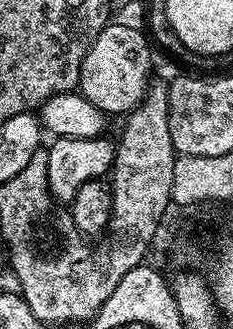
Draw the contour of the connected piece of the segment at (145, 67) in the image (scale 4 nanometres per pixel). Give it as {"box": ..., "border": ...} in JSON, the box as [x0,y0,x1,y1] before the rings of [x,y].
{"box":[77,24,152,116],"border":[[[108,24],[100,32],[100,36],[96,36],[96,40],[92,44],[92,48],[88,48],[88,56],[84,56],[84,64],[80,68],[80,80],[77,89],[92,104],[96,104],[96,108],[100,108],[103,114],[113,116],[125,116],[131,110],[142,102],[142,97],[146,94],[146,87],[152,81],[150,75],[150,46],[151,43],[141,34],[134,26],[114,26]]]}

